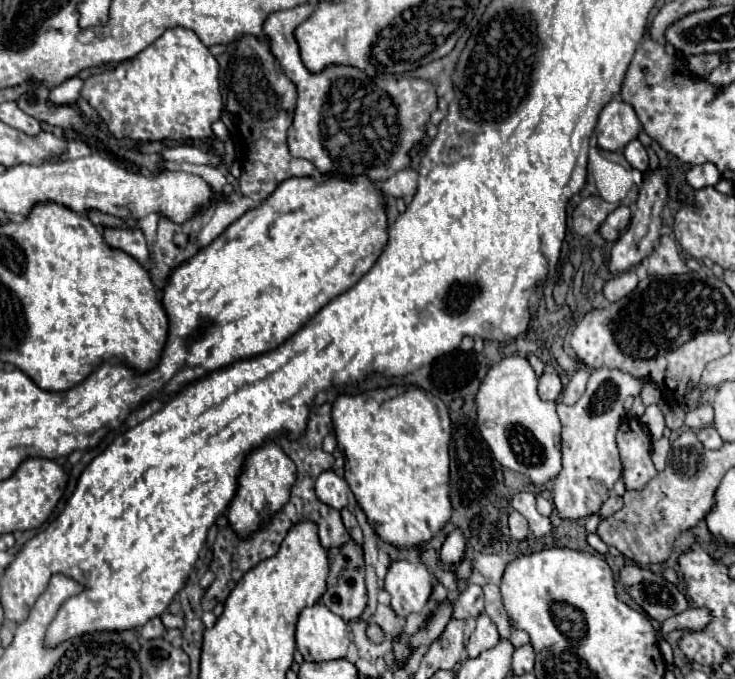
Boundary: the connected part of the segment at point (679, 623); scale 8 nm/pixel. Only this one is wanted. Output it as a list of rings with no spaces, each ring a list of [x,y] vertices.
[[[691,608],[691,610],[685,610],[681,614],[675,614],[675,616],[667,618],[667,620],[663,620],[659,624],[657,634],[665,636],[665,634],[669,634],[673,630],[701,630],[701,628],[705,628],[709,624],[709,620],[711,620],[711,616],[709,616],[709,612],[705,608]]]

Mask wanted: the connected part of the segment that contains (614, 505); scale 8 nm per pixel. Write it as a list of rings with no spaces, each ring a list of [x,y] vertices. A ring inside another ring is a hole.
[[[610,497],[600,508],[599,518],[605,520],[623,507],[622,497]]]

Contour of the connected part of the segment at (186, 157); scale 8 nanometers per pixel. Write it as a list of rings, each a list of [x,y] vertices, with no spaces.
[[[175,146],[175,148],[167,148],[161,152],[163,158],[167,162],[177,162],[177,164],[183,164],[183,162],[189,162],[189,164],[209,164],[209,166],[217,166],[221,160],[213,154],[205,154],[201,152],[199,148],[195,146]]]

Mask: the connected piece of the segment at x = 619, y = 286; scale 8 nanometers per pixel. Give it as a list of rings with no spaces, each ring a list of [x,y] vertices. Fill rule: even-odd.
[[[629,270],[629,272],[623,272],[623,274],[615,276],[615,278],[611,278],[605,284],[603,294],[605,294],[605,298],[609,302],[617,302],[617,300],[625,298],[627,294],[631,294],[635,290],[635,286],[637,286],[637,276],[635,276],[633,270]]]

